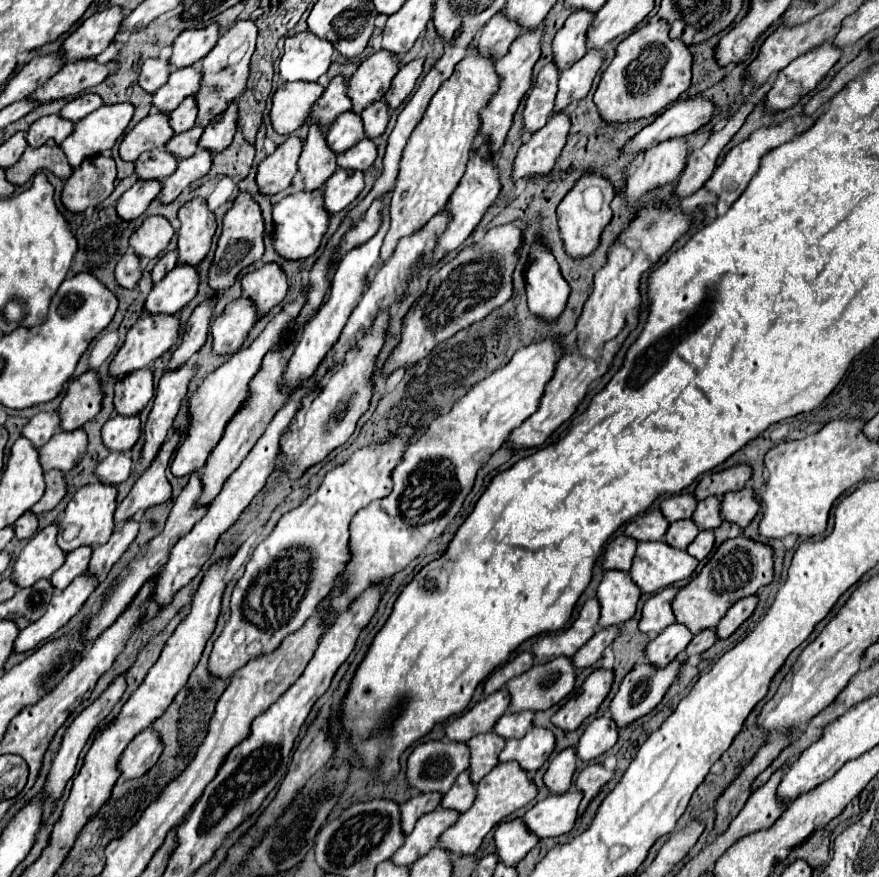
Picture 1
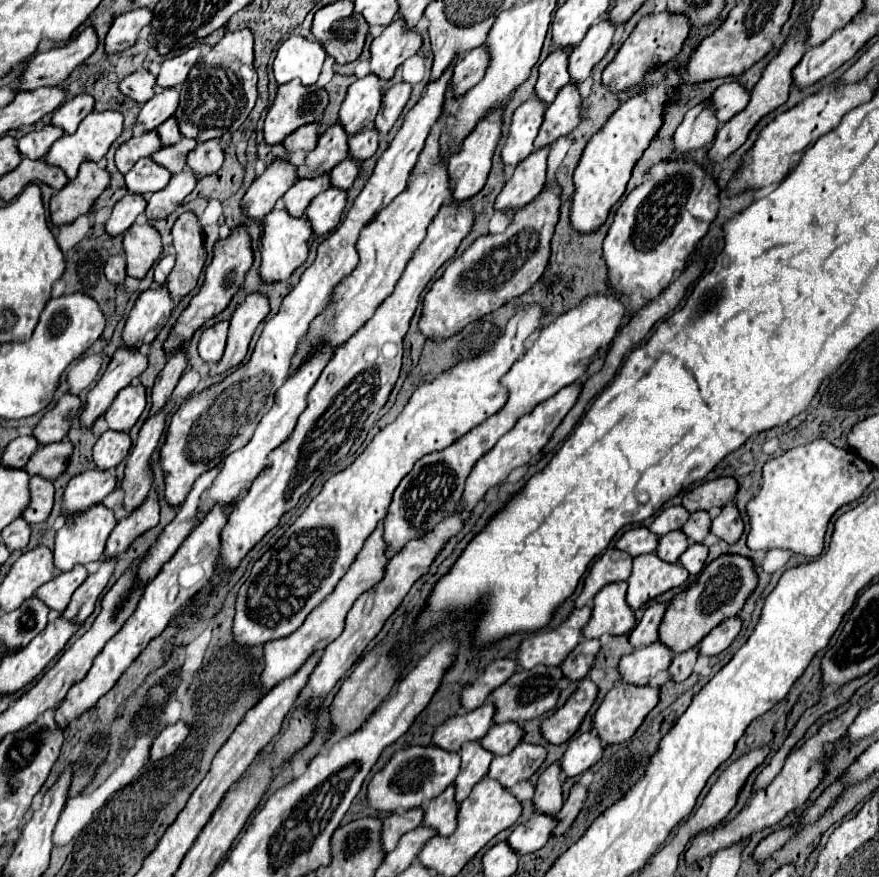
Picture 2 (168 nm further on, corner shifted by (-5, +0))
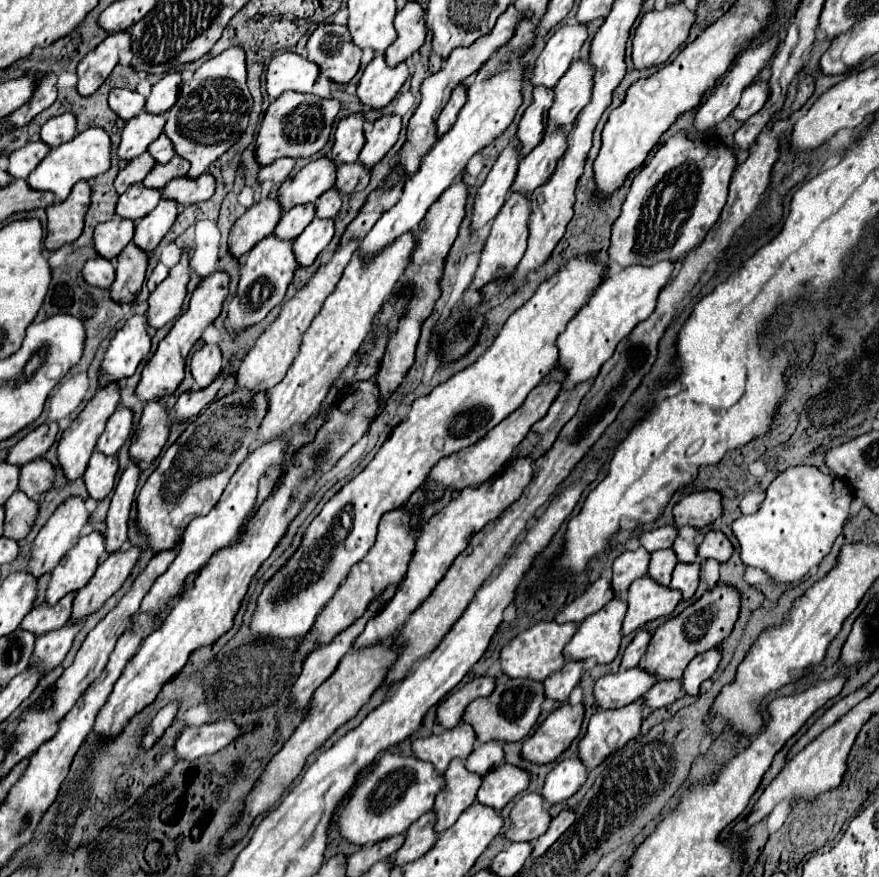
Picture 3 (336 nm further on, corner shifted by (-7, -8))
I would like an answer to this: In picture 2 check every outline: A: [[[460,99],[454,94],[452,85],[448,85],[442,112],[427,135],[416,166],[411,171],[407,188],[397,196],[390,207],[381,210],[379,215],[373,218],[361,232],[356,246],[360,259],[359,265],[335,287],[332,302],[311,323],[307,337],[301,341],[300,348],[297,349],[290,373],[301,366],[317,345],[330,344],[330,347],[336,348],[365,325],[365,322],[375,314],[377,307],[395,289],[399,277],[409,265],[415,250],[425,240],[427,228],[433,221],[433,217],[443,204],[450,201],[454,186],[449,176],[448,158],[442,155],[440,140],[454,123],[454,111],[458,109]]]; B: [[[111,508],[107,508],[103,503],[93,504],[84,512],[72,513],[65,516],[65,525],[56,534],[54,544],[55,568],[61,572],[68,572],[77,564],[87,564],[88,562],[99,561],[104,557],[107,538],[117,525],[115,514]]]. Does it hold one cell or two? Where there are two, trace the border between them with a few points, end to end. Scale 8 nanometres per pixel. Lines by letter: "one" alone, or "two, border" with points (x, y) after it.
A: one
B: one

